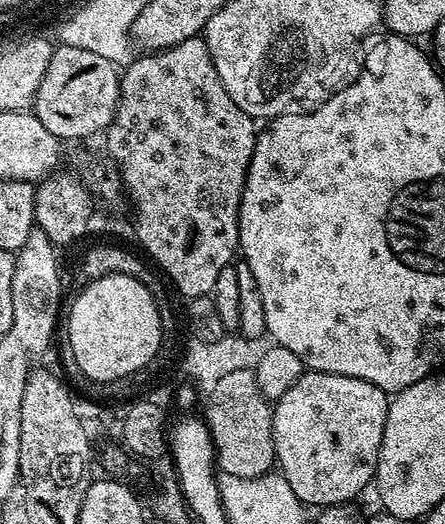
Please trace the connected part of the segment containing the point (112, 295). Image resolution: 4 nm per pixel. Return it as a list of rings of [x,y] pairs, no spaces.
[[[108,274],[104,278],[96,278],[85,285],[87,288],[74,300],[70,308],[70,317],[65,317],[66,340],[70,343],[70,356],[74,364],[87,380],[96,382],[112,382],[116,378],[124,378],[141,373],[145,364],[154,360],[154,355],[162,348],[162,316],[160,306],[154,296],[139,280],[128,274]]]

